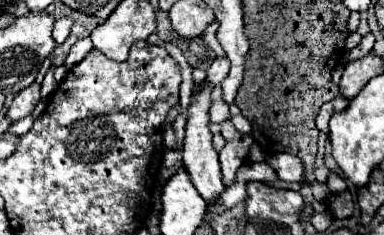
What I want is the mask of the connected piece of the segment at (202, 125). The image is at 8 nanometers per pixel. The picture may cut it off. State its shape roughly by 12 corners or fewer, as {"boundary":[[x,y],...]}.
{"boundary":[[210,90],[188,108],[184,166],[198,194],[214,204],[224,192],[208,130]]}

